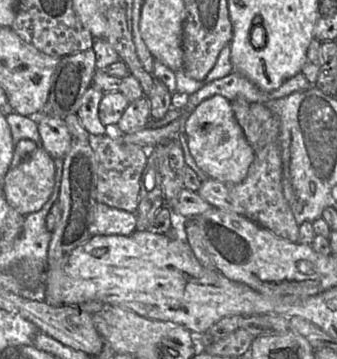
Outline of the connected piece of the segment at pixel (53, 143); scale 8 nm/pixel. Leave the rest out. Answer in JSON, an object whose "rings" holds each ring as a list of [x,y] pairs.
{"rings":[[[38,114],[36,121],[41,138],[41,146],[53,159],[63,159],[73,141],[64,119]]]}

